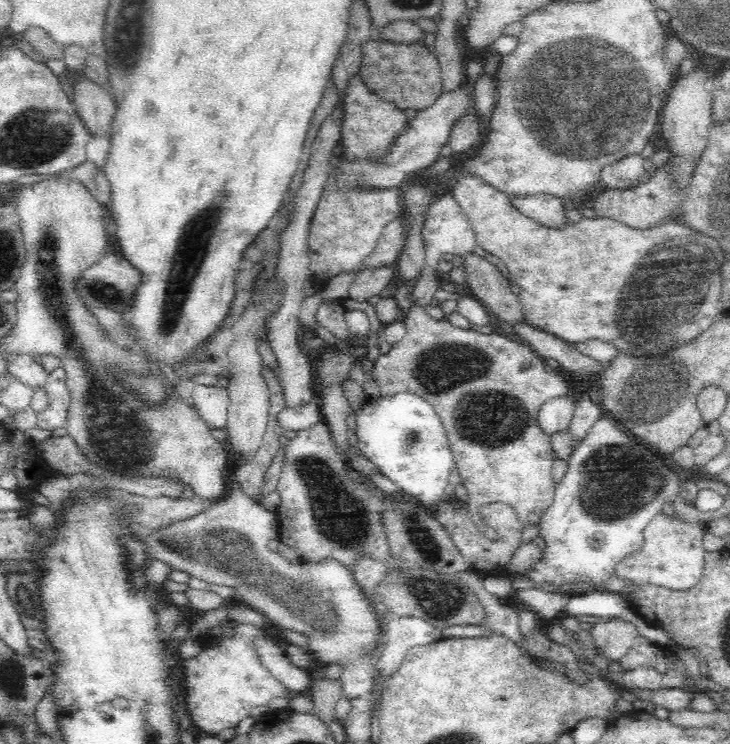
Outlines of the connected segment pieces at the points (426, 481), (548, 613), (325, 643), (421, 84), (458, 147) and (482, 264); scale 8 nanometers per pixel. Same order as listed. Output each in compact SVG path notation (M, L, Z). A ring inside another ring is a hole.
M398 392L394 398L366 402L356 412L356 424L356 448L382 476L390 478L402 492L416 496L418 504L428 512L432 512L436 504L448 500L444 488L452 468L456 468L456 460L442 418L428 400L410 392Z
M516 590L512 594L524 604L530 604L540 618L540 622L552 622L564 614L564 608L570 600L568 594L550 594L550 592L540 592L540 590Z
M228 474L226 500L210 504L202 514L178 520L140 538L148 548L148 556L208 584L234 588L238 600L258 610L276 628L304 634L304 640L310 642L304 648L312 654L316 668L328 668L330 664L344 666L340 676L344 698L368 698L376 666L384 652L384 642L380 642L380 634L384 634L380 614L384 610L376 610L358 586L354 572L342 562L324 558L322 562L300 560L298 564L290 564L278 552L272 552L268 542L278 538L278 530L278 514L268 512L260 502L256 504L246 496L234 474Z
M370 38L362 42L362 68L360 78L366 86L380 96L384 102L400 110L426 110L442 96L442 78L440 78L440 62L434 50L426 48L424 42L398 44L398 42L380 42L380 38Z
M470 110L470 114L458 118L458 122L450 130L450 142L454 154L472 154L482 142L480 142L480 118L476 116L476 110Z
M462 254L458 256L458 266L462 266L466 284L470 286L472 294L488 306L500 320L512 324L528 322L524 318L524 312L520 308L518 298L510 290L510 282L498 272L496 266L486 262L486 258L480 258L478 254Z

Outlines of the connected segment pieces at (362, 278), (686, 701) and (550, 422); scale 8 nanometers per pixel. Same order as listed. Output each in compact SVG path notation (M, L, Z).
M392 266L362 270L360 274L356 274L356 280L350 284L350 298L348 300L366 302L374 296L380 296L388 288L392 278L394 278Z
M668 688L668 690L626 690L628 694L634 694L638 700L652 702L656 708L666 708L668 712L678 712L678 710L692 710L690 704L694 700L696 692L686 692L678 688Z
M558 396L548 400L538 410L538 424L548 436L554 436L556 432L570 432L570 424L574 418L574 404L576 398L572 396Z

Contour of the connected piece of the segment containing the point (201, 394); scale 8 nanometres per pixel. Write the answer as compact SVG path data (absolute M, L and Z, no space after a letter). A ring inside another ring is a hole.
M194 386L192 390L192 406L206 420L210 430L226 430L228 428L228 404L230 392L222 386Z

